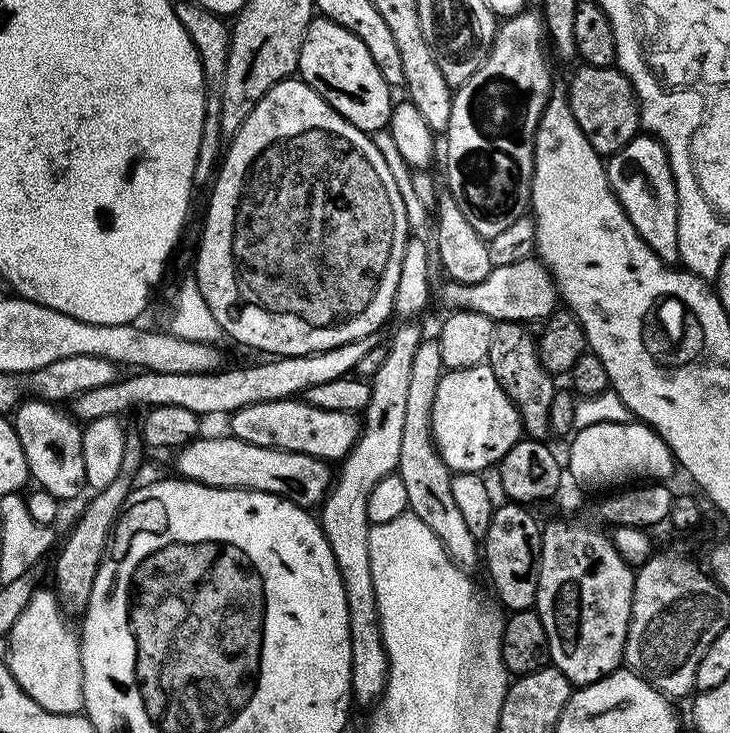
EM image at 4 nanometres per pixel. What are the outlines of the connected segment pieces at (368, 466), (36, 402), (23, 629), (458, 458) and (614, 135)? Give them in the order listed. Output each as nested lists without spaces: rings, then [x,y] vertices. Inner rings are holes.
[[[400,328],[392,336],[392,344],[388,348],[386,362],[382,362],[382,366],[378,366],[375,376],[371,377],[370,383],[372,393],[370,394],[370,402],[368,407],[362,413],[362,427],[360,429],[360,437],[356,439],[356,444],[348,455],[344,457],[338,468],[338,475],[335,477],[334,486],[329,487],[328,495],[324,497],[318,508],[318,519],[320,528],[324,532],[326,542],[330,546],[330,550],[334,554],[334,562],[338,566],[338,574],[342,578],[342,586],[346,590],[346,606],[348,607],[348,621],[350,622],[350,654],[352,655],[352,699],[357,705],[369,704],[375,705],[380,697],[384,695],[384,688],[388,685],[388,655],[384,649],[384,638],[382,636],[382,626],[380,625],[380,615],[378,614],[378,598],[374,594],[374,578],[370,574],[370,521],[368,519],[368,503],[370,502],[370,494],[374,490],[374,486],[378,486],[378,482],[382,482],[382,478],[390,475],[389,470],[395,469],[398,458],[402,454],[402,426],[406,426],[406,397],[410,395],[410,366],[414,366],[414,354],[418,350],[418,346],[422,339],[422,333],[416,328]]]
[[[25,399],[14,412],[14,427],[26,454],[29,477],[58,501],[72,500],[86,488],[81,425],[65,409],[65,413],[60,409],[63,407],[45,399],[33,399]]]
[[[44,591],[33,594],[32,601],[8,633],[6,643],[12,647],[12,653],[6,657],[6,663],[25,694],[42,698],[54,714],[75,716],[84,711],[80,637],[77,629],[68,625],[69,617],[61,608],[56,592]]]
[[[487,363],[479,364],[473,368],[453,368],[445,371],[438,382],[438,394],[434,394],[434,410],[432,411],[432,437],[436,443],[438,454],[442,462],[457,472],[479,472],[484,468],[499,465],[501,458],[522,438],[522,425],[520,411],[514,402],[498,386],[498,378],[494,378],[494,370]]]
[[[580,66],[568,84],[566,99],[586,142],[590,142],[601,157],[607,158],[613,152],[622,150],[622,146],[626,146],[641,131],[640,100],[636,97],[634,86],[630,86],[628,79],[614,66]]]

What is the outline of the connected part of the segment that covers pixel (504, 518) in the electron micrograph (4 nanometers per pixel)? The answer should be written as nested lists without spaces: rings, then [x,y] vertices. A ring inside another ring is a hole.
[[[504,502],[490,520],[490,530],[482,538],[482,564],[496,587],[496,596],[505,609],[522,612],[536,602],[540,555],[542,554],[542,524],[519,502]]]

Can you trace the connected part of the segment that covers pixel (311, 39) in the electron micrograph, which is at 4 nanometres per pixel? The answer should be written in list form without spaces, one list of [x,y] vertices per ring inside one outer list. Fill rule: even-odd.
[[[314,18],[309,22],[300,51],[298,76],[358,130],[371,134],[389,127],[394,107],[393,89],[386,78],[378,74],[378,66],[374,66],[370,50],[366,50],[350,30],[338,26],[333,20]]]

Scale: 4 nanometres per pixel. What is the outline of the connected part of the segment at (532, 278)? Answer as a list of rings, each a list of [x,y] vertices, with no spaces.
[[[536,258],[493,267],[491,274],[477,284],[458,284],[449,280],[444,284],[441,292],[439,289],[438,298],[440,294],[445,309],[465,308],[471,312],[486,314],[486,318],[494,322],[544,322],[558,308],[556,281],[553,280],[552,273]]]

